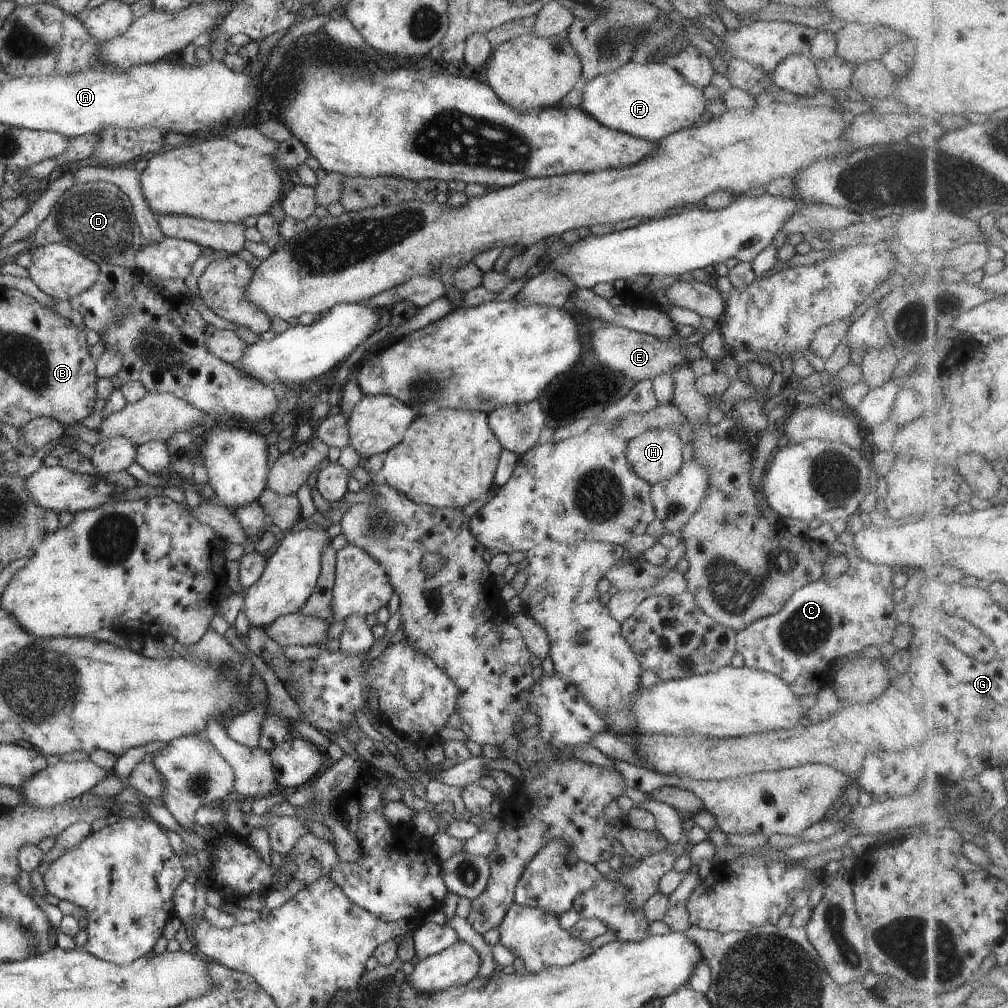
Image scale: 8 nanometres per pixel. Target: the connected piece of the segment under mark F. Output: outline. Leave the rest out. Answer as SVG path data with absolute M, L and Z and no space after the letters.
M628 61L612 72L599 74L589 81L581 82L580 86L582 88L581 104L578 107L580 112L606 128L649 143L658 142L673 132L699 124L706 116L708 101L703 97L702 90L688 84L679 72L663 63L634 64Z

